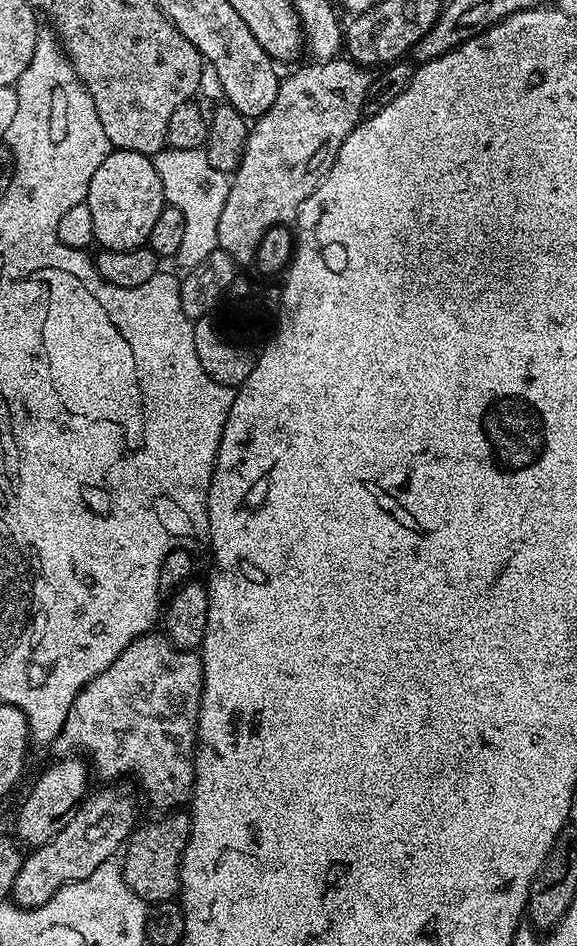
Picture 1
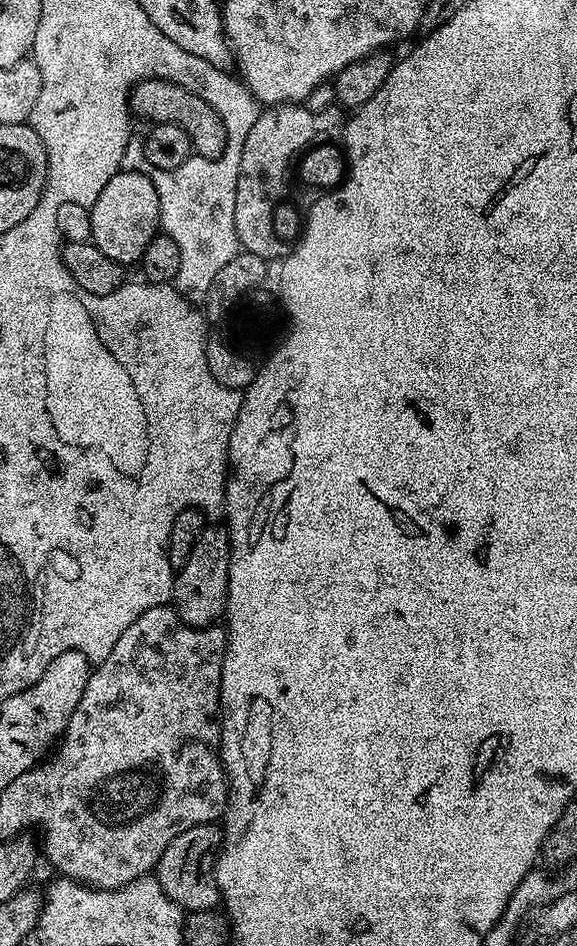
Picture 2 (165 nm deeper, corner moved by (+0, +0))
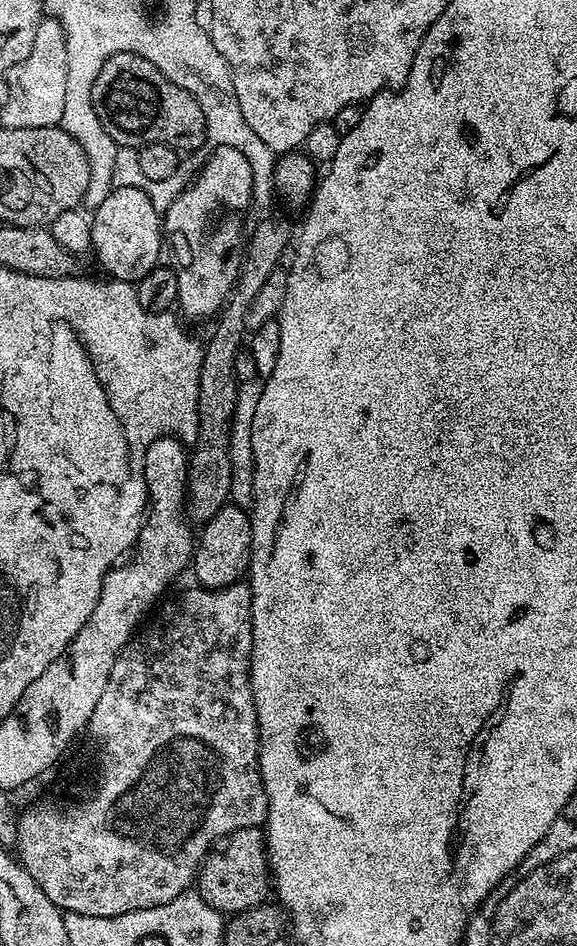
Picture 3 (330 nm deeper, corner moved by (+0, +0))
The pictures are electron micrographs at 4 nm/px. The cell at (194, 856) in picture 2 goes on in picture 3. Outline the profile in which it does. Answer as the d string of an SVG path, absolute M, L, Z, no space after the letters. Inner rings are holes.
M263 827L243 828L227 837L200 866L198 877L200 897L214 910L222 914L231 914L257 908L270 896L270 869L266 832Z

